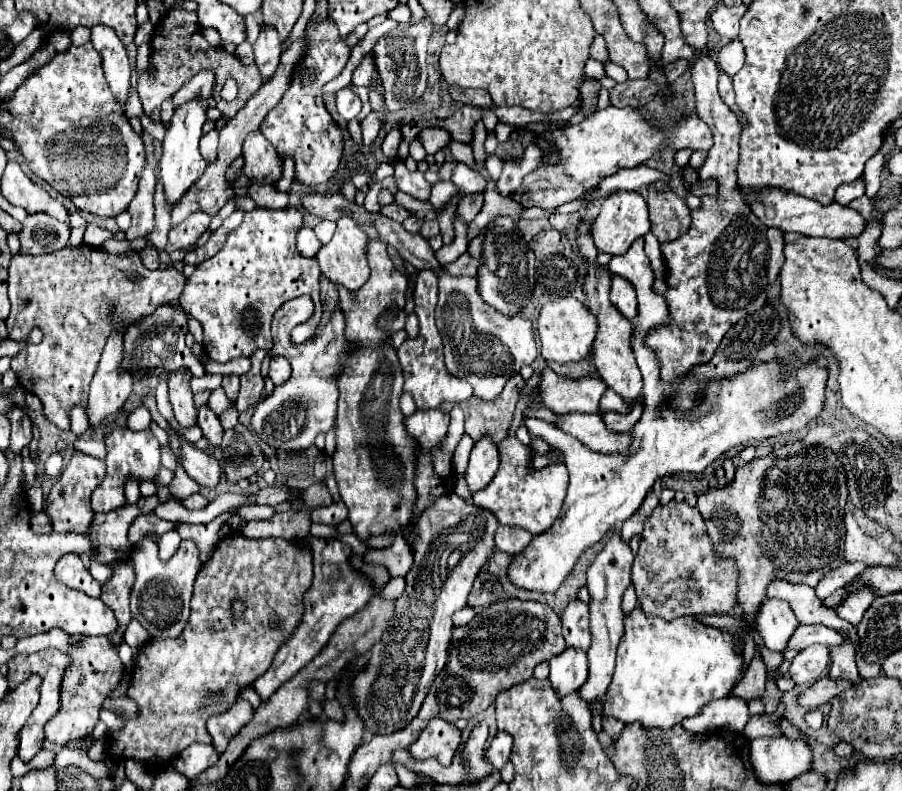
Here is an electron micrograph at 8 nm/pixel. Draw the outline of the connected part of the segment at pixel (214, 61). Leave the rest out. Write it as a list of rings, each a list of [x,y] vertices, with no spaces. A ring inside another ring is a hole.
[[[169,10],[165,14],[165,18],[161,20],[161,24],[157,26],[153,40],[151,40],[151,56],[149,60],[155,64],[155,76],[149,76],[147,72],[143,74],[143,78],[139,78],[139,98],[143,104],[145,114],[159,122],[159,110],[161,110],[161,102],[171,98],[185,82],[191,80],[193,74],[197,74],[203,68],[211,68],[215,72],[217,78],[217,86],[215,86],[215,100],[217,100],[217,108],[221,110],[221,114],[229,120],[233,118],[233,114],[237,114],[241,110],[241,106],[245,104],[245,100],[249,100],[249,96],[261,86],[263,78],[257,72],[257,66],[243,66],[233,54],[227,54],[221,46],[211,46],[207,44],[207,40],[201,34],[201,28],[197,24],[197,14],[195,12],[185,12],[185,10]],[[227,78],[233,78],[237,82],[239,94],[233,102],[227,102],[221,98],[221,88],[225,84]]]

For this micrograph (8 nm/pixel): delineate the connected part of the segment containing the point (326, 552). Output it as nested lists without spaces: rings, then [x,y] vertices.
[[[311,538],[311,548],[313,548],[315,578],[313,578],[309,592],[305,594],[305,614],[303,614],[301,626],[297,626],[293,636],[281,646],[273,664],[269,666],[269,670],[253,682],[253,688],[259,694],[261,702],[267,702],[287,680],[291,680],[301,668],[305,668],[321,652],[321,648],[329,642],[335,628],[345,618],[349,618],[355,612],[359,612],[361,608],[365,608],[365,604],[375,594],[373,584],[363,574],[355,572],[349,566],[347,558],[351,554],[351,548],[347,544],[343,544],[339,540]]]

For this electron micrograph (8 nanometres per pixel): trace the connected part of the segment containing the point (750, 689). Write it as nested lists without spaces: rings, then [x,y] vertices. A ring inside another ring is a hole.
[[[755,652],[755,658],[751,660],[743,680],[733,688],[733,696],[735,698],[741,698],[745,702],[751,702],[755,698],[761,698],[763,696],[763,684],[767,682],[767,672],[765,672],[765,664],[759,656],[759,652]]]

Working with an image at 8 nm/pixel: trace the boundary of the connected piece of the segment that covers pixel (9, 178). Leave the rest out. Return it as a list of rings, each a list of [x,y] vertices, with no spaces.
[[[13,160],[7,162],[7,168],[3,172],[1,194],[13,206],[21,206],[27,212],[47,212],[57,220],[67,222],[67,210],[63,208],[63,204],[51,198],[41,186],[31,182],[27,174],[21,170],[21,166]]]

